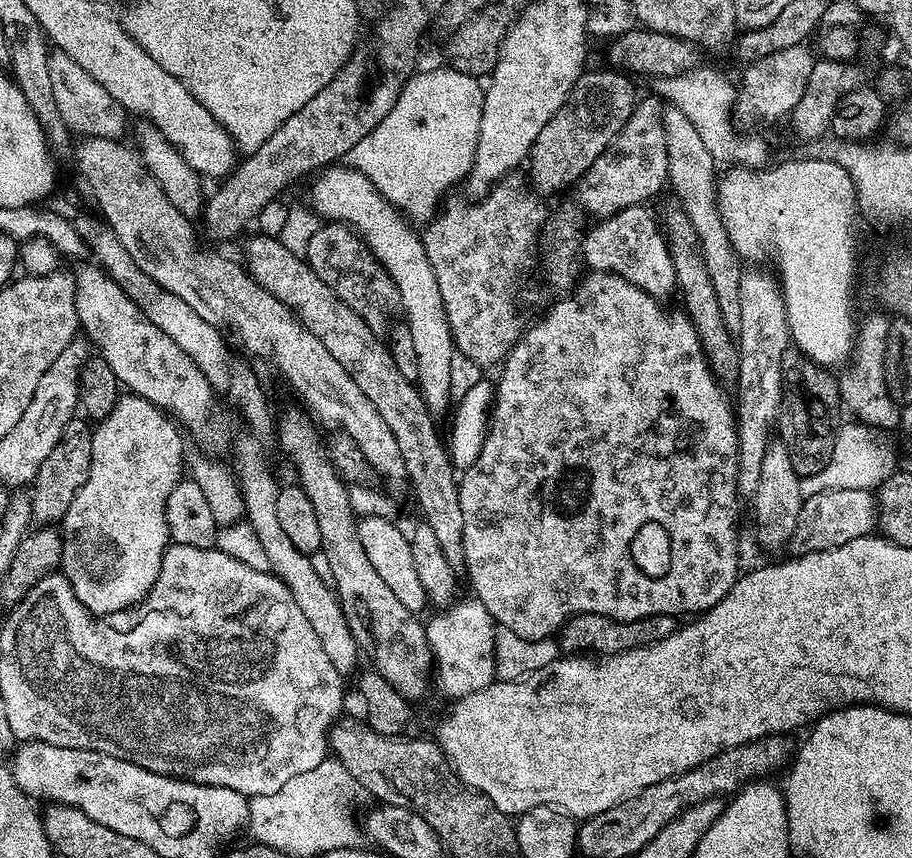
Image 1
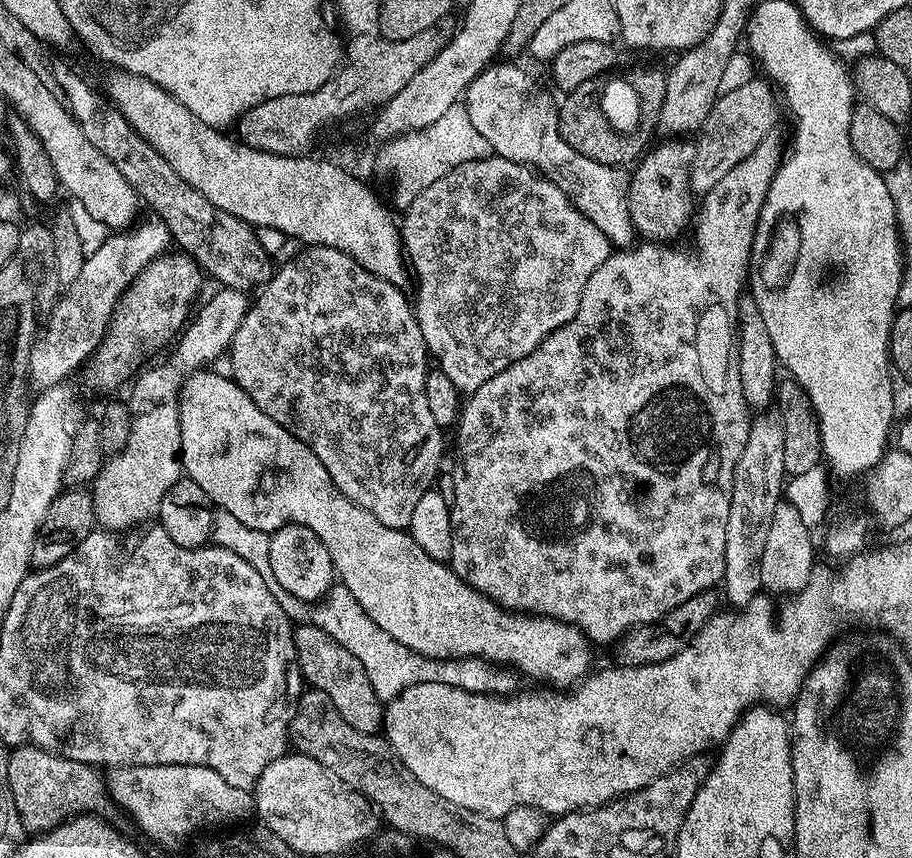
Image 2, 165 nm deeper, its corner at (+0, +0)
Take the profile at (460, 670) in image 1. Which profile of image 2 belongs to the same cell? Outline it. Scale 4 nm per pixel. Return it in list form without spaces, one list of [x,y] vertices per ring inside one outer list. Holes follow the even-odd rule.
[[[272,579],[270,592],[282,606],[283,612],[294,623],[306,622],[330,634],[340,646],[350,651],[358,662],[362,663],[366,676],[374,692],[383,703],[398,697],[410,686],[422,682],[441,682],[443,685],[456,686],[458,689],[470,690],[471,693],[484,695],[513,695],[519,687],[519,675],[505,665],[498,665],[483,657],[468,656],[466,659],[438,660],[418,654],[403,646],[397,639],[387,634],[359,605],[350,590],[341,584],[333,585],[327,595],[312,605],[309,601],[300,600]]]

